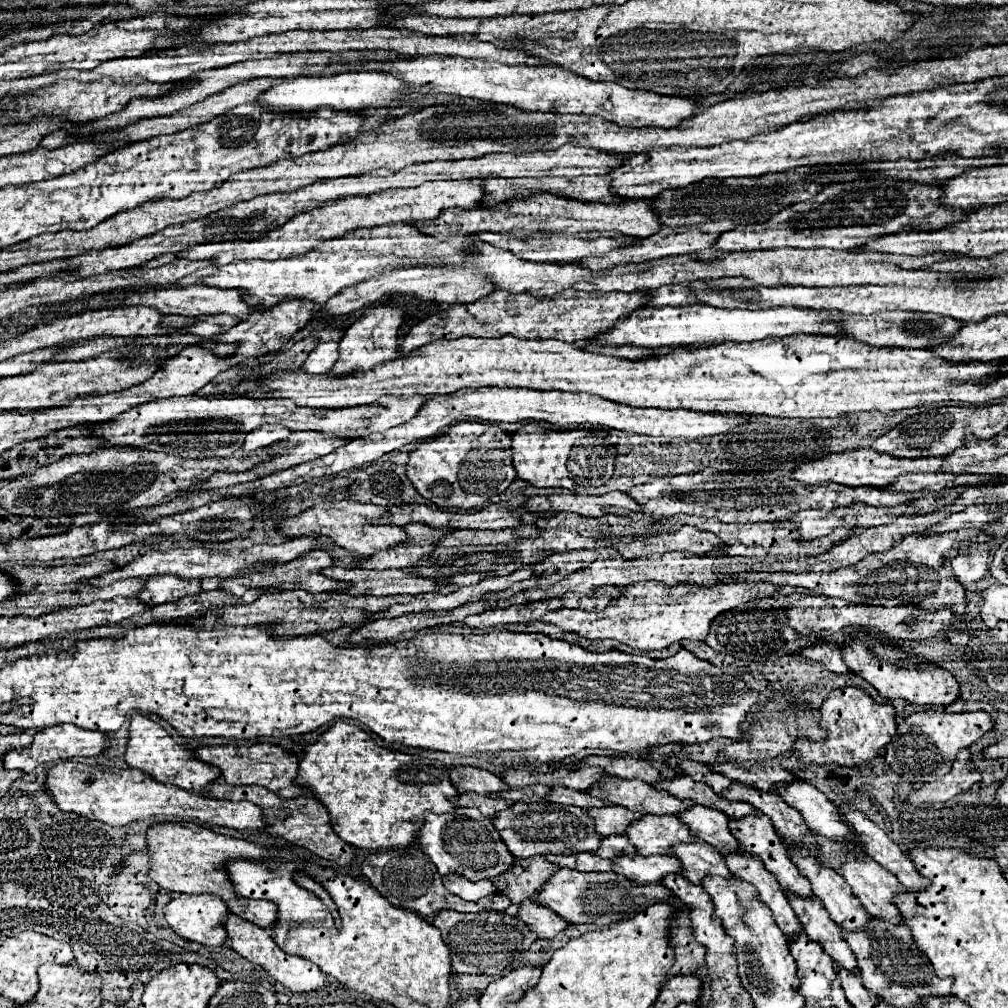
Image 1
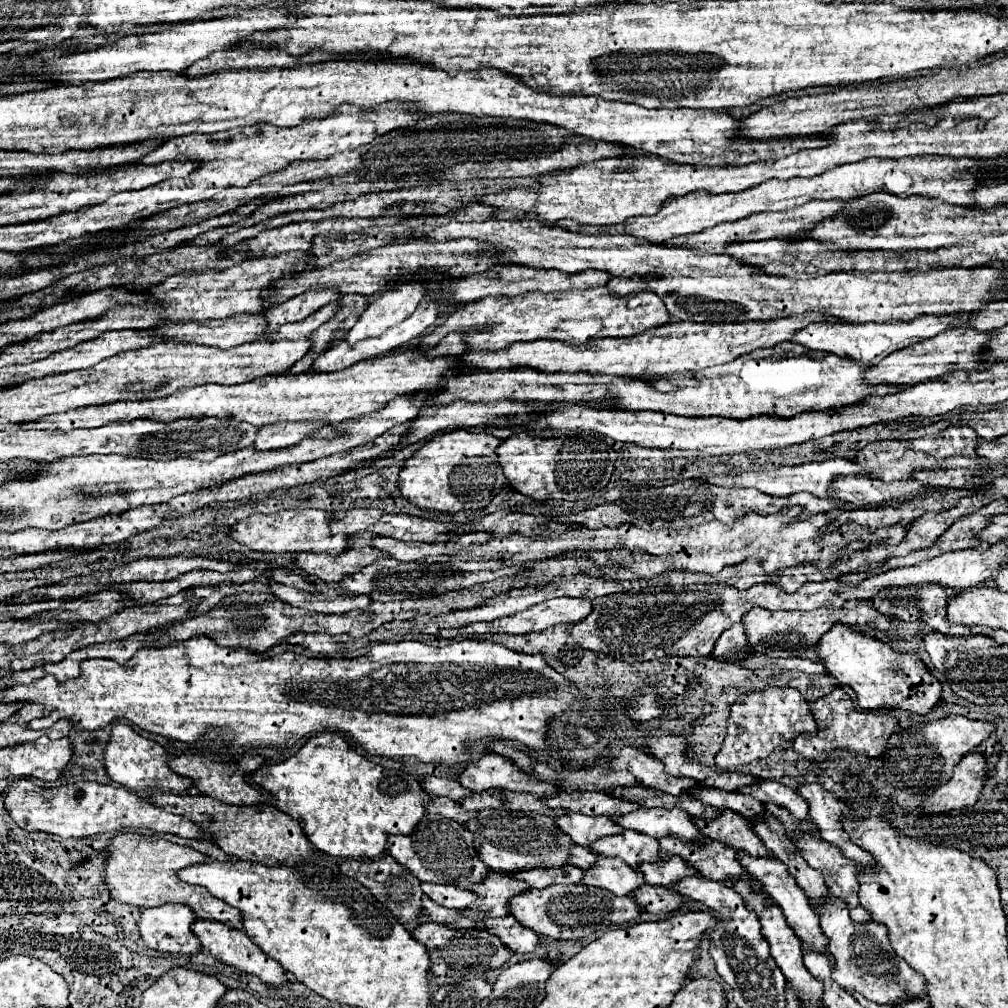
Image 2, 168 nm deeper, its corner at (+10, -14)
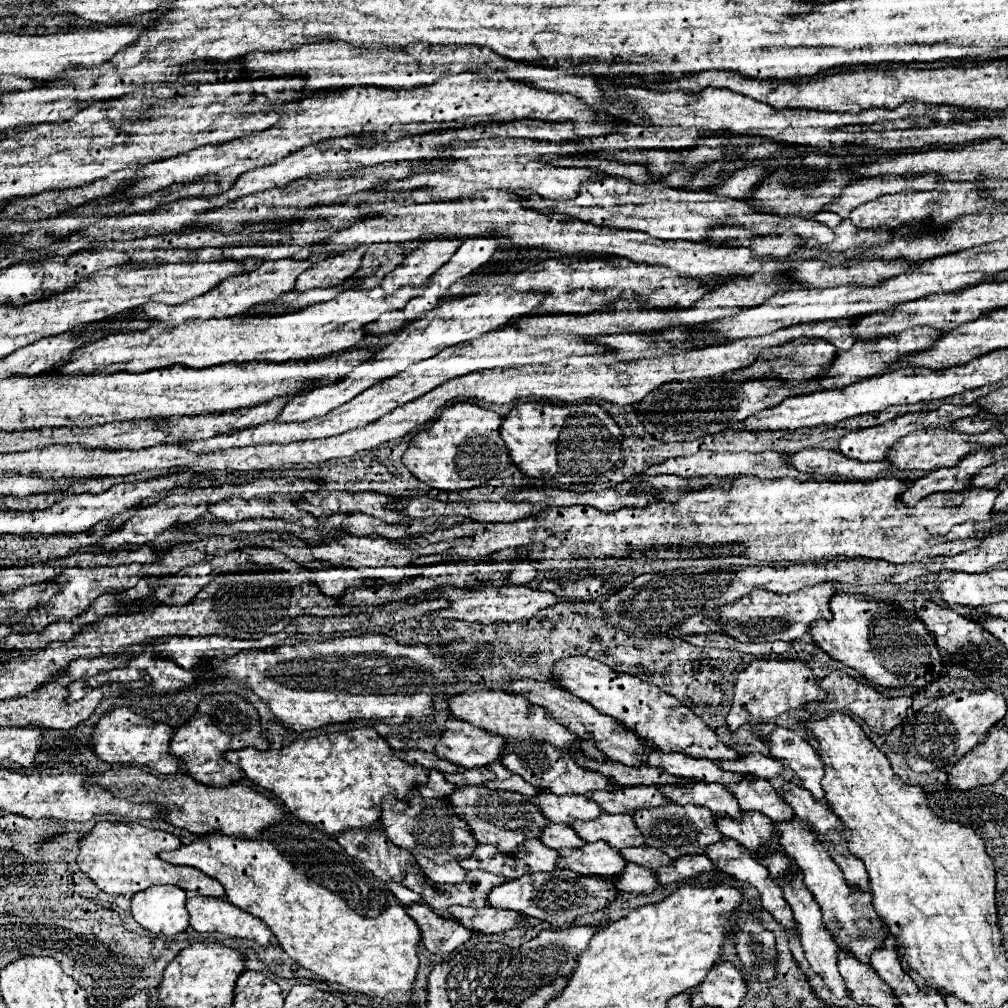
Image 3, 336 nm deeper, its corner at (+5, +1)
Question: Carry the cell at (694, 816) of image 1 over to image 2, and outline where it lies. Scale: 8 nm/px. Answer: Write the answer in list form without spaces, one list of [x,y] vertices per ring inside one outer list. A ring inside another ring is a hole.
[[[673,807],[669,809],[637,809],[633,813],[621,815],[621,819],[613,819],[615,823],[621,823],[625,829],[633,829],[651,837],[675,837],[681,841],[693,841],[693,843],[705,843],[705,835],[695,827],[691,817],[681,809]]]

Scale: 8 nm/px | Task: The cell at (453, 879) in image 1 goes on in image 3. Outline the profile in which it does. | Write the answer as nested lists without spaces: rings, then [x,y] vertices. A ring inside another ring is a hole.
[[[416,856],[416,862],[422,866],[422,872],[440,884],[458,884],[464,880],[466,872],[460,868],[458,862],[446,862],[446,864],[434,864],[432,860],[428,860],[426,856]]]

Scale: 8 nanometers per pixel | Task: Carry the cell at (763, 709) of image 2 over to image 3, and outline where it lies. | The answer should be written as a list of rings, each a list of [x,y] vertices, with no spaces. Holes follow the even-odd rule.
[[[754,660],[746,670],[738,674],[732,698],[732,710],[728,714],[728,728],[734,732],[742,724],[752,724],[758,718],[776,718],[782,712],[804,706],[810,700],[824,700],[826,692],[816,682],[812,670],[800,660]]]

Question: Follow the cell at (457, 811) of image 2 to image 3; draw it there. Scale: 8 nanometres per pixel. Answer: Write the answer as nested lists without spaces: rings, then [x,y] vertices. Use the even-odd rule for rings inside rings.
[[[428,770],[428,782],[418,788],[418,792],[424,796],[424,798],[444,798],[448,796],[450,792],[454,792],[454,784],[450,784],[442,772],[438,770]]]

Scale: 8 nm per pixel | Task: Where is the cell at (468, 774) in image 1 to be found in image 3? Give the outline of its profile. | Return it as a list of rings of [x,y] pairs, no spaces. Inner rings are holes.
[[[412,748],[408,752],[404,752],[404,760],[408,762],[416,762],[416,764],[422,764],[426,770],[434,768],[434,770],[440,770],[440,772],[458,772],[460,768],[450,764],[448,760],[442,760],[438,758],[434,752],[424,752],[424,750],[418,750],[418,748]]]

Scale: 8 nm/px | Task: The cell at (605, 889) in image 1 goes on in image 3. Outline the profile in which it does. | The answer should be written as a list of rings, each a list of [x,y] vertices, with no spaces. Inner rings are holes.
[[[556,870],[550,874],[526,874],[516,880],[508,880],[500,886],[496,886],[488,894],[488,902],[494,908],[514,910],[524,916],[532,916],[538,920],[550,922],[554,928],[570,926],[578,916],[592,914],[604,906],[608,906],[616,898],[618,890],[610,880],[594,878],[594,876],[582,876],[574,874],[570,870]]]

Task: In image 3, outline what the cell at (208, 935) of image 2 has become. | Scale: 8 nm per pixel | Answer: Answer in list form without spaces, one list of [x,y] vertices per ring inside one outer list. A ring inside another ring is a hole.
[[[188,896],[186,910],[190,914],[190,926],[196,932],[222,932],[234,938],[256,940],[262,946],[272,940],[272,932],[262,920],[232,906],[224,898]]]

